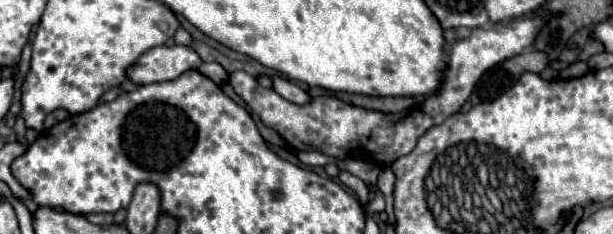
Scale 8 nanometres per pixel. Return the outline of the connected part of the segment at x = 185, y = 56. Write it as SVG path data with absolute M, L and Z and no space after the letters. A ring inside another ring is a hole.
M154 47L126 69L126 77L136 85L170 81L188 69L198 69L200 63L202 61L192 47Z

